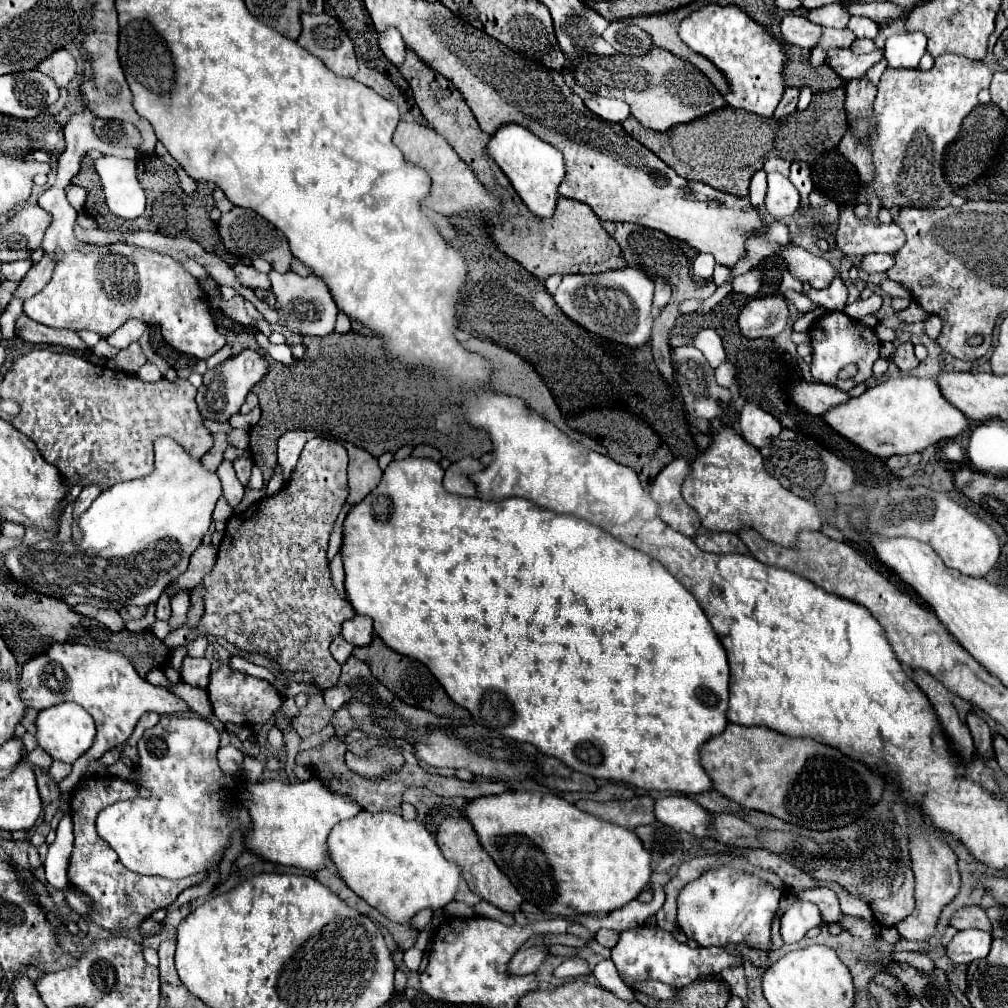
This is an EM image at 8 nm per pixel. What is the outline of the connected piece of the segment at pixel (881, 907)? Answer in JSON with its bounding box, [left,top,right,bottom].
[871,870,915,926]

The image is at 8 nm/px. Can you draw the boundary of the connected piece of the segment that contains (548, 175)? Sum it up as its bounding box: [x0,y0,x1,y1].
[487,124,565,218]

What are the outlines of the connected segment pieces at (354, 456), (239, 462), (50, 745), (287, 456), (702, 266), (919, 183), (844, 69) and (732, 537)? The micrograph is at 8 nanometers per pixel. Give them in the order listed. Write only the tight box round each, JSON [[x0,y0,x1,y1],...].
[[345,442,381,504],[233,456,251,486],[35,702,95,764],[277,430,319,482],[693,254,715,278],[851,54,993,208],[825,48,883,80],[695,532,749,554]]

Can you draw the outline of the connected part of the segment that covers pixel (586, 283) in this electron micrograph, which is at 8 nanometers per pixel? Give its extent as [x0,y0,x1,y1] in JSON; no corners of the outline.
[555,266,651,348]

